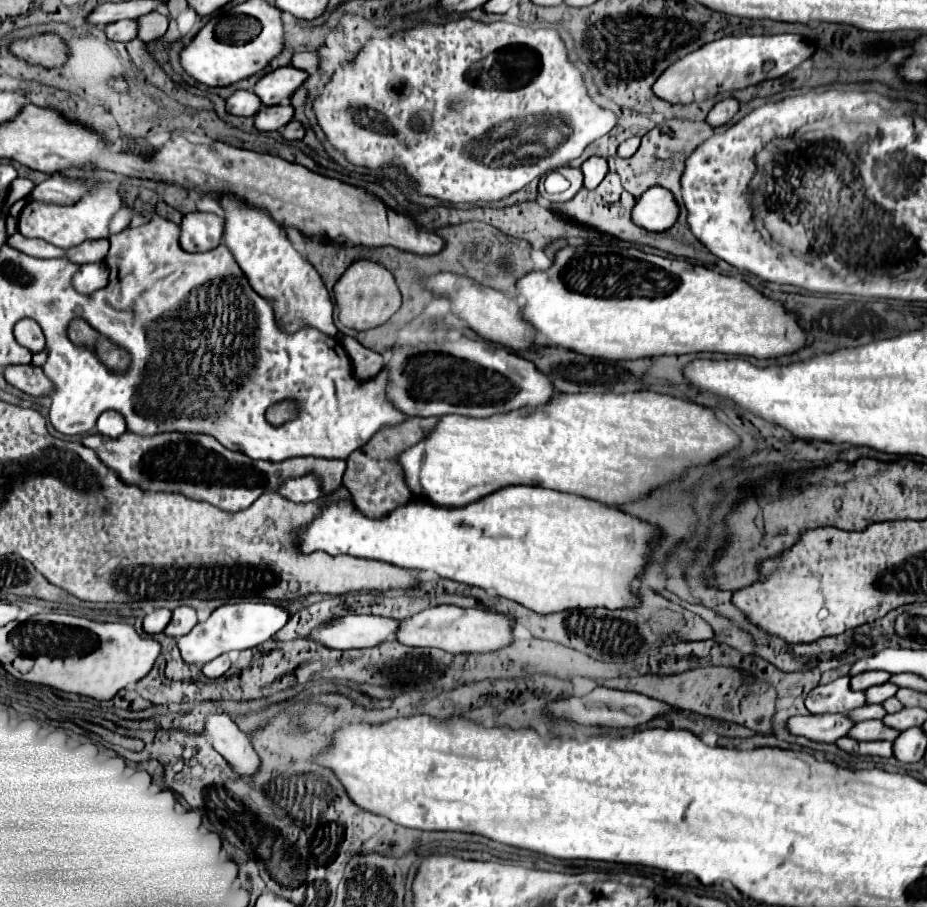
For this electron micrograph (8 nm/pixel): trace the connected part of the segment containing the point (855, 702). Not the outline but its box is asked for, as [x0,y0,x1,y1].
[805,677,865,713]

